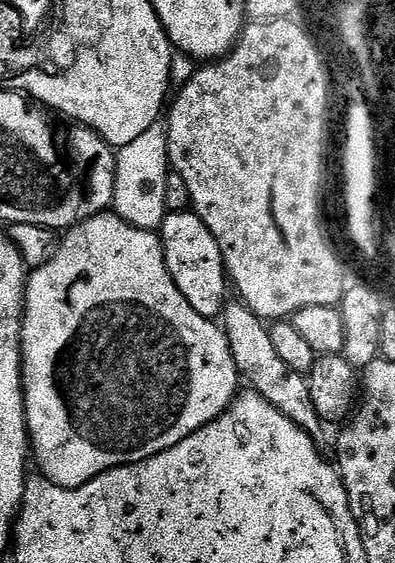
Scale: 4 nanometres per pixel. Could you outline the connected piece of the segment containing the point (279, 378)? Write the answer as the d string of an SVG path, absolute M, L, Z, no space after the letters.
M232 300L225 305L222 315L222 329L234 356L236 370L245 383L249 382L255 393L261 394L282 416L294 420L298 428L302 428L313 439L319 439L322 423L318 416L318 408L314 408L314 400L310 400L310 388L305 375L294 372L290 364L285 364L274 352L274 344L270 341L270 329L265 319L259 318L249 306L239 300Z

